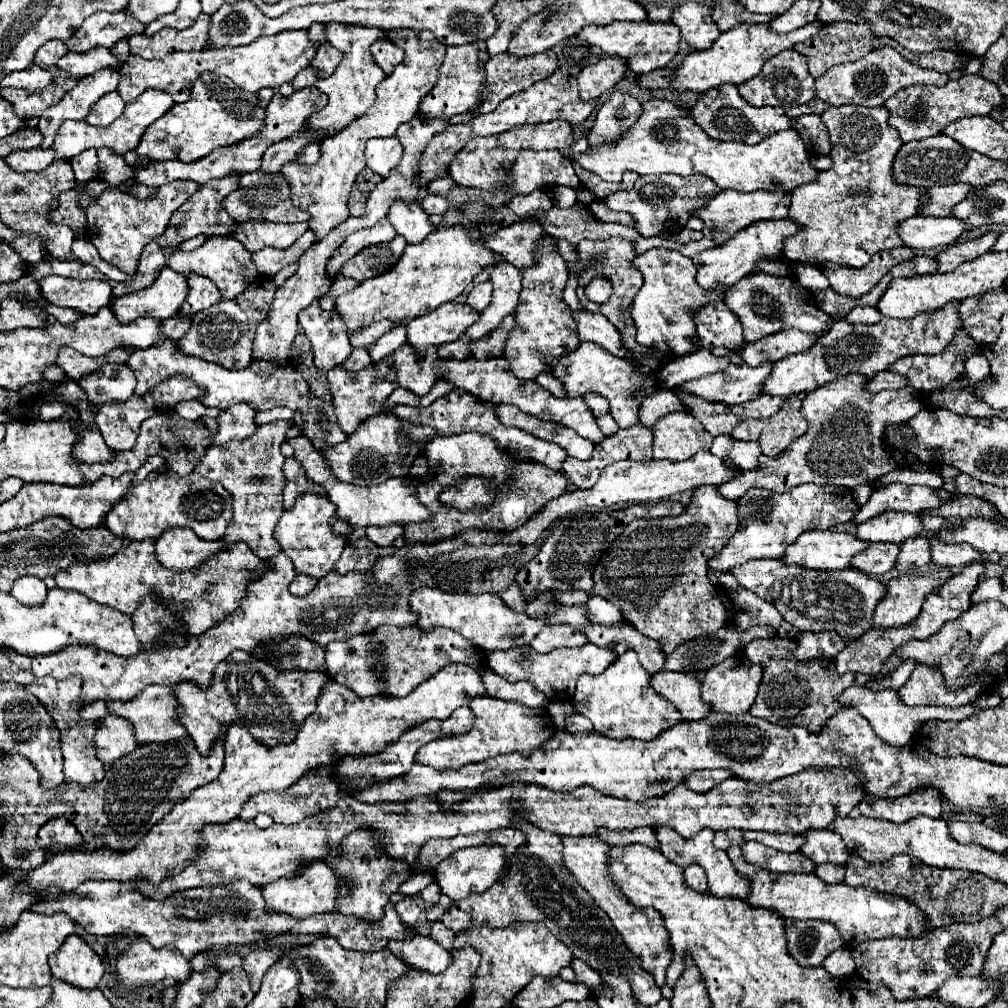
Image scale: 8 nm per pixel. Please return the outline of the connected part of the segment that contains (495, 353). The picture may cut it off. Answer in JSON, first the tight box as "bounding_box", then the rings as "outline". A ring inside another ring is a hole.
{"bounding_box":[471,315,515,359],"outline":[[[507,315],[503,323],[491,331],[489,335],[477,339],[471,345],[471,355],[475,359],[491,359],[491,357],[503,357],[503,349],[509,337],[509,331],[515,327],[515,315]]]}

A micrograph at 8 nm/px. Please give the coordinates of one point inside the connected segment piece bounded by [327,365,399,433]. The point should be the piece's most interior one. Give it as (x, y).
(357, 395)

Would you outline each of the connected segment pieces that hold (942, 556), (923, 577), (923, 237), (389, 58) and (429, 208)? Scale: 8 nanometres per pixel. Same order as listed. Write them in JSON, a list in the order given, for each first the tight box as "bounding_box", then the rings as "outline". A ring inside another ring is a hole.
[{"bounding_box":[931,537,1001,569],"outline":[[[931,537],[931,541],[935,543],[933,547],[933,563],[941,565],[941,567],[953,567],[953,569],[961,569],[967,567],[971,563],[983,563],[983,565],[993,565],[999,563],[1001,555],[997,551],[993,553],[985,553],[975,549],[969,543],[959,543],[959,545],[945,545],[945,543],[937,543],[935,537]]]},{"bounding_box":[873,569,951,629],"outline":[[[949,569],[911,571],[887,583],[887,593],[875,607],[873,629],[891,629],[909,625],[921,611],[923,601],[951,577]]]},{"bounding_box":[897,217,969,249],"outline":[[[909,217],[897,225],[897,235],[911,249],[933,249],[949,245],[969,231],[967,225],[955,217]]]},{"bounding_box":[371,39,403,75],"outline":[[[387,39],[375,41],[371,45],[371,53],[373,53],[375,63],[385,71],[385,75],[391,75],[391,71],[403,61],[403,51]]]},{"bounding_box":[421,195,451,215],"outline":[[[427,195],[423,201],[421,201],[421,207],[427,215],[445,215],[445,211],[451,207],[449,201],[441,195]]]}]

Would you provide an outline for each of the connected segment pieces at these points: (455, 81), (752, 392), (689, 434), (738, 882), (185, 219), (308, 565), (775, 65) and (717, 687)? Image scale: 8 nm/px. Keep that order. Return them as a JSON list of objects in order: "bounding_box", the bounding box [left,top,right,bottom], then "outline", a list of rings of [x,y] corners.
[{"bounding_box":[419,43,487,119],"outline":[[[467,43],[461,47],[447,47],[447,55],[443,59],[443,65],[439,69],[439,81],[423,99],[423,107],[419,107],[419,113],[427,119],[433,117],[453,117],[457,113],[467,113],[473,111],[479,103],[483,103],[485,93],[487,93],[487,83],[485,83],[485,69],[479,67],[481,61],[477,57],[477,45]]]},{"bounding_box":[681,353,773,405],"outline":[[[731,353],[731,363],[721,373],[711,373],[695,381],[681,385],[683,391],[693,391],[707,401],[721,401],[727,405],[739,405],[749,399],[763,395],[763,383],[773,369],[773,363],[763,363],[759,367],[749,367],[743,363],[739,353]]]},{"bounding_box":[651,411,713,459],"outline":[[[685,411],[663,415],[651,431],[655,459],[689,459],[699,449],[711,449],[713,441],[713,435],[707,435],[705,427],[701,427],[701,423]]]},{"bounding_box":[657,827,751,899],"outline":[[[659,827],[657,829],[657,839],[659,839],[659,845],[661,845],[661,853],[673,861],[675,865],[679,867],[687,867],[689,863],[697,863],[705,869],[707,873],[707,879],[709,879],[709,893],[715,895],[715,897],[725,897],[725,895],[731,895],[731,897],[739,897],[739,899],[747,899],[751,895],[751,881],[743,875],[737,873],[737,869],[733,867],[731,859],[727,857],[725,851],[719,851],[713,847],[711,843],[711,835],[713,831],[711,829],[701,829],[699,833],[695,833],[693,837],[685,839],[683,835],[679,835],[677,831],[671,831],[669,827]]]},{"bounding_box":[145,171,241,273],"outline":[[[231,171],[231,175],[225,175],[223,179],[213,179],[213,181],[207,181],[205,185],[201,185],[175,213],[173,213],[173,217],[171,217],[171,223],[169,223],[169,227],[167,227],[167,231],[163,233],[163,237],[159,237],[159,239],[155,239],[151,245],[151,257],[147,255],[145,257],[145,271],[147,273],[157,273],[159,269],[153,269],[153,265],[155,263],[151,263],[151,261],[157,261],[159,259],[159,255],[165,255],[163,253],[163,249],[167,251],[167,253],[171,253],[171,249],[175,251],[175,247],[179,247],[183,241],[187,241],[187,239],[191,239],[191,237],[195,237],[195,235],[199,235],[199,233],[205,233],[205,235],[225,235],[227,231],[229,231],[229,227],[219,227],[219,225],[233,225],[233,219],[229,219],[229,215],[227,215],[227,211],[223,209],[223,199],[231,193],[231,191],[235,191],[237,187],[239,187],[239,177],[241,177],[241,173],[237,173],[237,171]]]},{"bounding_box":[275,493,347,577],"outline":[[[301,493],[295,505],[289,511],[283,511],[279,523],[275,525],[275,539],[279,541],[283,553],[291,557],[295,569],[307,577],[323,577],[333,569],[333,563],[339,559],[343,547],[347,545],[345,535],[337,535],[329,521],[337,513],[337,507],[331,499],[323,497],[321,493]]]},{"bounding_box":[739,49,815,109],"outline":[[[791,49],[791,51],[783,51],[783,53],[775,55],[773,59],[769,59],[763,65],[763,69],[759,71],[759,75],[755,75],[747,83],[739,85],[739,93],[753,107],[771,105],[771,107],[789,109],[795,105],[803,105],[815,97],[815,85],[813,83],[815,83],[815,79],[807,71],[807,57]]]},{"bounding_box":[701,653,763,713],"outline":[[[735,653],[733,657],[727,657],[719,665],[705,671],[703,687],[701,687],[703,701],[707,701],[713,711],[747,713],[751,703],[755,701],[755,695],[757,695],[757,689],[761,683],[761,671],[763,671],[761,665],[751,663],[743,653]]]}]

